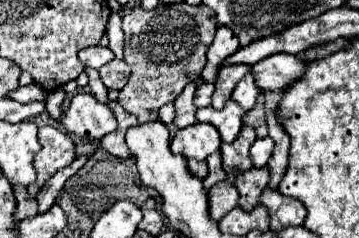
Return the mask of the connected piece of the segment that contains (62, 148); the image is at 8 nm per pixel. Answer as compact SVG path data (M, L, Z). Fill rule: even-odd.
M43 126L39 128L39 144L43 146L41 152L35 156L35 168L37 168L37 182L33 182L27 192L31 198L37 196L37 192L43 188L43 184L61 168L69 166L75 158L75 144L69 138L69 134L53 128Z

